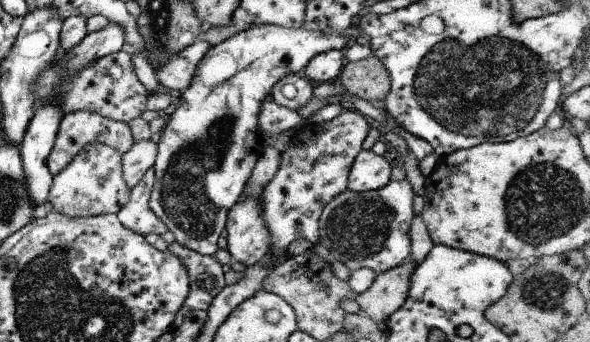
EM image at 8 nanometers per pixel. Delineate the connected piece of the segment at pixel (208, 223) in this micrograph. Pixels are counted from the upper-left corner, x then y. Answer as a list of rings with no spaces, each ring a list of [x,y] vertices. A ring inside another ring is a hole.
[[[357,23],[348,29],[348,35],[253,24],[223,43],[212,46],[198,63],[190,87],[181,93],[180,105],[168,112],[169,120],[157,144],[158,153],[153,167],[155,183],[149,205],[174,234],[177,243],[202,256],[215,256],[218,239],[225,235],[228,211],[243,197],[246,183],[266,147],[258,124],[266,96],[280,79],[302,71],[316,55],[332,49],[345,50],[350,37],[355,34],[364,37]]]

